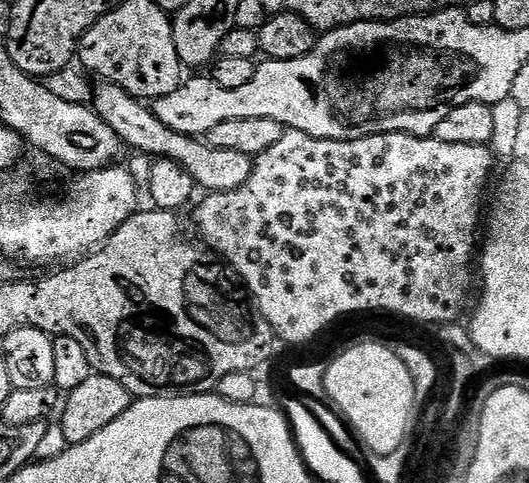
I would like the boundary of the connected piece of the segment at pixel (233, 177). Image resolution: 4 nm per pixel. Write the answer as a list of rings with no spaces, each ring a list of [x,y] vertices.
[[[99,81],[93,89],[93,108],[113,131],[122,139],[128,150],[136,153],[144,153],[153,159],[164,157],[173,159],[193,175],[196,186],[207,193],[220,193],[221,191],[233,191],[240,189],[249,179],[253,159],[248,153],[241,151],[229,151],[228,149],[215,149],[207,144],[206,140],[189,135],[181,135],[181,131],[173,131],[173,127],[165,127],[161,119],[157,119],[154,108],[144,103],[140,98],[129,95],[117,83]]]

